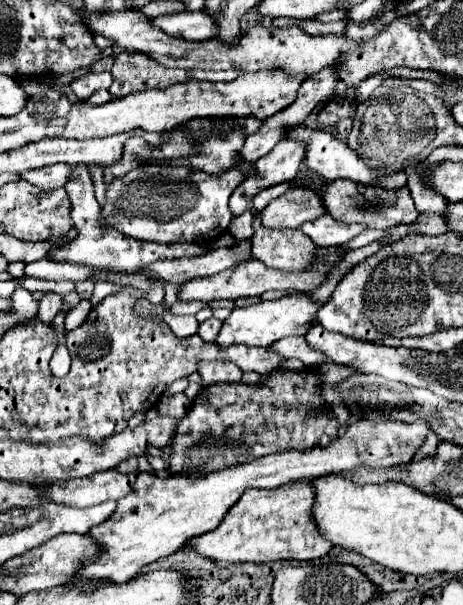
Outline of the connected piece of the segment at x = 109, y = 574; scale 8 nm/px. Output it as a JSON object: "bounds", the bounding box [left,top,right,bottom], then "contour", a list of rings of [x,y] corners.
{"bounds":[76,419,432,583],"contour":[[[362,419],[350,425],[342,437],[334,439],[326,447],[312,447],[308,451],[280,451],[254,459],[250,463],[216,471],[204,479],[158,479],[150,473],[140,473],[134,489],[118,501],[114,515],[90,529],[90,535],[104,547],[104,551],[94,563],[82,567],[76,573],[76,583],[94,579],[110,579],[116,583],[130,581],[142,567],[162,559],[164,555],[176,553],[188,543],[188,539],[216,529],[228,509],[250,487],[274,489],[296,479],[308,479],[332,471],[350,471],[358,465],[386,469],[390,465],[408,463],[426,441],[430,431],[432,427],[424,419],[418,419],[414,423]]]}

